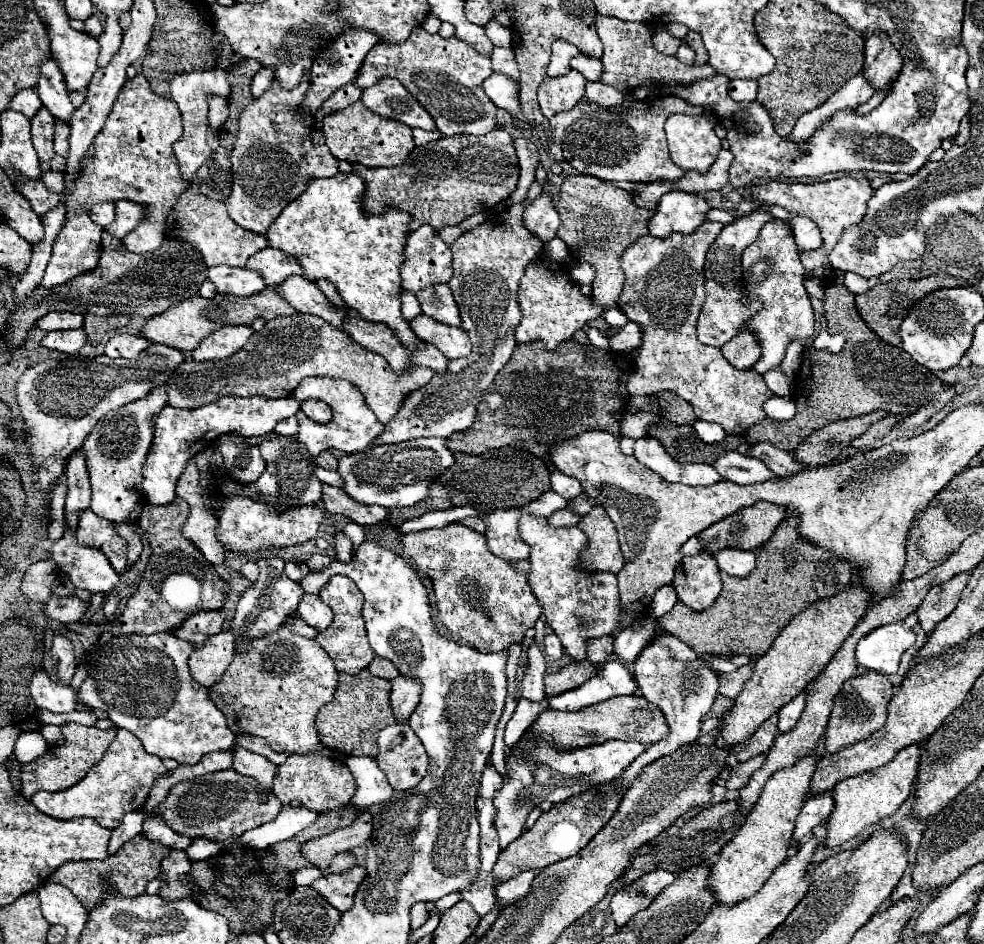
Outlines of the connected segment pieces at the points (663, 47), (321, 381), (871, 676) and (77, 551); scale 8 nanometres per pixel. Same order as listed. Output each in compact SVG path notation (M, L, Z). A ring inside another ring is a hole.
M663 29L663 31L657 31L657 33L653 35L653 45L655 45L661 53L665 53L665 55L675 55L677 49L679 49L679 45L681 45L681 41L675 39L675 37L671 37L671 35Z
M305 377L305 381L301 381L301 385L293 391L293 395L297 397L299 403L303 403L305 399L321 399L333 411L333 419L327 424L315 423L309 417L305 417L301 411L295 413L299 427L298 433L294 437L304 444L308 452L314 457L325 449L359 453L359 451L371 447L375 443L375 439L381 435L381 429L385 427L381 421L377 421L375 413L367 407L367 403L361 397L361 393L357 391L357 387L351 385L349 381L327 379L327 377Z
M867 671L863 675L851 677L849 681L845 681L845 685L841 687L841 691L835 697L833 703L833 711L829 715L829 723L823 735L823 747L827 749L827 753L835 753L845 745L851 745L859 739L869 737L871 733L875 733L877 729L881 729L885 725L887 719L887 703L893 695L893 685L891 681L875 671Z
M65 531L65 535L63 535L57 543L49 543L49 541L45 541L45 539L39 541L39 543L35 545L35 555L33 555L33 559L35 559L35 561L37 561L37 559L53 559L53 561L59 565L59 569L61 569L65 575L69 575L69 579L73 581L76 589L89 591L91 594L97 593L97 591L109 593L109 591L115 589L115 585L117 585L119 579L121 579L101 551L91 549L91 547L81 547L69 531Z

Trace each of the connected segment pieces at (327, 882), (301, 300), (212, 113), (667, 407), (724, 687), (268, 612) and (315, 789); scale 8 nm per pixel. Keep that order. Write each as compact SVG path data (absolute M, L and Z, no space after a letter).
M353 867L343 875L327 875L311 883L341 913L353 905L353 897L365 879L365 867Z
M301 275L287 277L281 285L273 287L273 289L277 289L277 293L281 293L281 297L285 301L289 301L289 305L293 305L299 313L311 313L311 315L323 317L333 327L341 327L345 309L331 309L329 301L317 289L317 285L303 279Z
M209 93L207 101L209 101L209 125L211 127L221 127L227 121L227 117L229 117L227 99Z
M661 391L661 393L657 393L657 397L659 397L665 419L669 419L675 425L693 425L695 423L697 417L693 413L693 407L685 399L681 399L669 391Z
M743 665L733 673L719 673L719 693L733 699L737 697L737 693L741 691L743 683L751 677L753 667L751 665Z
M269 549L269 553L259 553L259 579L245 589L239 597L235 615L229 623L229 631L235 633L235 653L245 653L249 641L257 637L265 637L267 633L275 631L283 625L283 621L297 611L297 605L303 597L303 589L299 583L291 581L285 573L285 559L281 557L283 549Z
M289 755L283 765L277 767L277 777L273 779L273 793L281 801L299 799L307 809L323 813L341 805L347 805L355 789L355 781L345 763L337 759L325 759L321 755Z

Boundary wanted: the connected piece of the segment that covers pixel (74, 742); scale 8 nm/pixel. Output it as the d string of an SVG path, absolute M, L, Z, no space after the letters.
M77 723L61 725L61 733L65 739L61 745L51 745L43 753L41 759L35 759L33 763L23 765L21 793L25 799L31 799L31 795L35 795L37 791L63 791L63 789L79 783L87 775L87 771L107 753L107 749L115 737L115 729L101 731L97 727L83 727Z

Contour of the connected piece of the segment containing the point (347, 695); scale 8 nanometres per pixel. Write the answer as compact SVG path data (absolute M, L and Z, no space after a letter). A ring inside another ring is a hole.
M367 669L357 675L339 673L339 685L333 701L323 705L317 713L317 729L321 743L333 751L339 751L345 757L351 755L377 757L377 733L383 727L395 723L389 707L389 693L391 683L387 679L371 675Z

